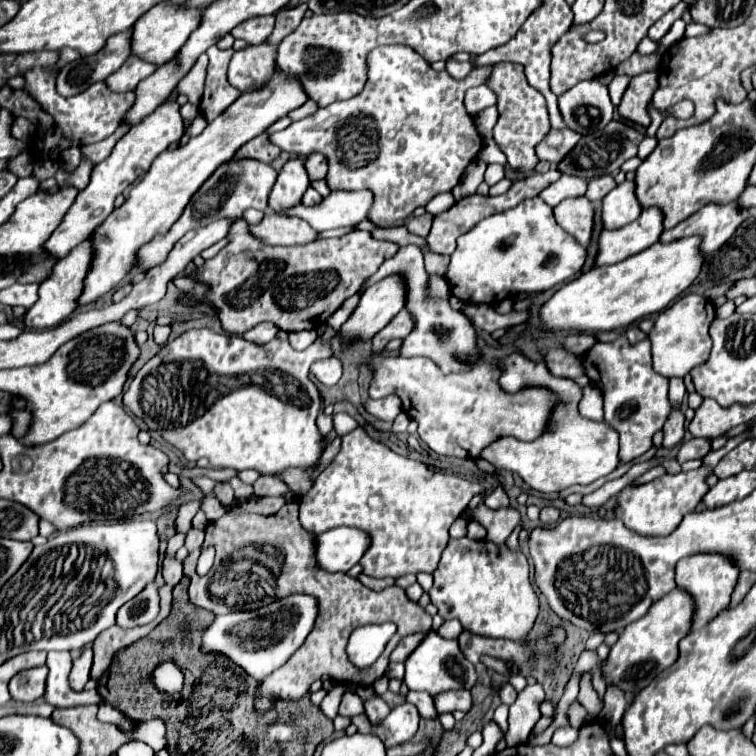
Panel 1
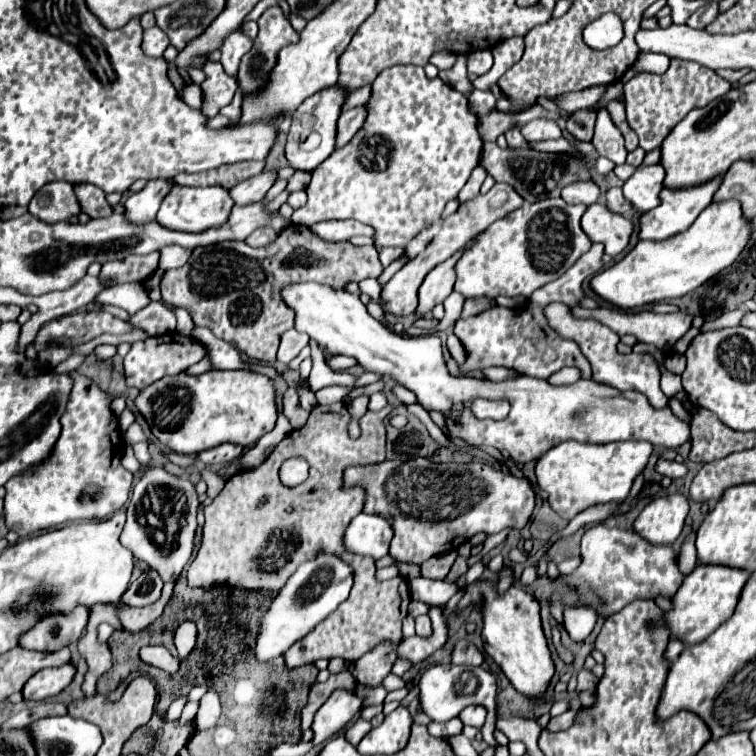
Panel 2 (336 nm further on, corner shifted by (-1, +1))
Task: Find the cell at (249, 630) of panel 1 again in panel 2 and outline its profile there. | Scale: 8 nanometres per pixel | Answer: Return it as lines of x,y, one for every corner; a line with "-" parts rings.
319,553
315,559
305,561
289,577
287,585
273,599
269,611
263,617
261,633
257,639
255,655
259,661
281,657
297,639
305,637
317,623
321,623
329,613
333,613
339,603
349,597
353,587
353,569
341,557
331,553

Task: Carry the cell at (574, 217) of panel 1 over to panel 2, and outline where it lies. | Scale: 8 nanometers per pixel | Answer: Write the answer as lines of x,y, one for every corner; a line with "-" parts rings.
593,203
587,207
581,219
581,227
591,241
603,243
605,253
611,257
619,255
629,245
629,239
633,233
631,219
609,211
601,203

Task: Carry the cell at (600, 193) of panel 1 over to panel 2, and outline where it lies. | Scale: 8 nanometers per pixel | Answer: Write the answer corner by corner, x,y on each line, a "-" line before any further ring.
619,187
609,189
605,199
607,199
607,207
609,207
609,211
619,213
619,215
629,215
629,213
633,213
633,205
623,197
623,193
621,193

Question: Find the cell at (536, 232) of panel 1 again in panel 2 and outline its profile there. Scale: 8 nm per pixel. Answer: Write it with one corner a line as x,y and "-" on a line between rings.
557,197
557,199
543,199
533,205
519,207
513,213
501,217
499,221
489,225
489,229
479,233
475,237
473,249
469,247
465,251
465,255
457,261
455,291
459,291
463,297
491,297
491,299
495,299
499,295
529,297
529,293
533,293
535,289
543,287
549,281
555,281
591,247
589,237
585,235
585,231
579,225
585,209
587,209
585,205
567,205
565,207
565,201
561,197

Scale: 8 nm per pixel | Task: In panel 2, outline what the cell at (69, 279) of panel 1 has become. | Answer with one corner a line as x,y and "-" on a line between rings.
151,179
139,193
131,193
125,201
125,215
133,223
147,223
155,219
155,213
169,193
171,183
167,179

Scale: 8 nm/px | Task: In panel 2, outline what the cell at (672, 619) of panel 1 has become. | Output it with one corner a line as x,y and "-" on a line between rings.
697,565
683,581
679,591
673,597
673,611
665,613
665,621
671,629
671,637
683,641
685,645
697,645
705,641
713,629
717,629
721,623
725,623
739,601
741,589
745,581
749,579
747,571
739,571
725,565

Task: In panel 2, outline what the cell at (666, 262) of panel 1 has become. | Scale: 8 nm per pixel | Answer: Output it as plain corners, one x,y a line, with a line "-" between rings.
735,199
713,201
687,231
665,241
639,241
621,261
597,273
591,287
605,301
623,309
683,297
733,265
749,239
751,223
743,217
741,203

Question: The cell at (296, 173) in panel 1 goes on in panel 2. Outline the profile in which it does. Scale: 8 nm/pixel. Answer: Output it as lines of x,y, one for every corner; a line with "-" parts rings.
333,85
333,89
321,89
321,93
309,97
309,101
301,103
301,109
293,113
291,129
287,133
287,161
293,169
301,171
313,171
319,163
323,163
333,151
335,151
335,133
337,133
337,119
341,115
341,109
345,105
347,91
339,85

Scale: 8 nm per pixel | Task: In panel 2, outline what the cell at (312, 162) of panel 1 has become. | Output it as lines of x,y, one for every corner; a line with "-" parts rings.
367,105
341,113
339,123
337,123
337,147
347,145
351,141
351,137
361,129
365,117
367,117

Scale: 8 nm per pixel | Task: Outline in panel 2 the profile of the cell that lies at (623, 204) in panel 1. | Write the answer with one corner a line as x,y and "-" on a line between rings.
661,163
657,165
643,165
637,167
635,173
625,181
623,195
633,203
639,211
649,211
659,205
659,193
663,189
665,169
661,169

